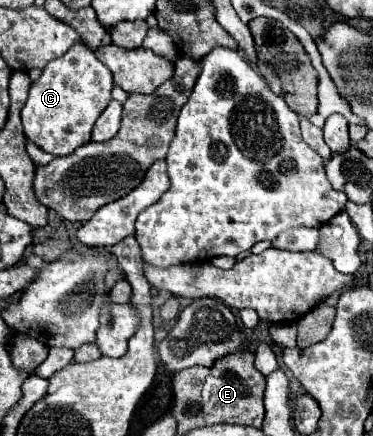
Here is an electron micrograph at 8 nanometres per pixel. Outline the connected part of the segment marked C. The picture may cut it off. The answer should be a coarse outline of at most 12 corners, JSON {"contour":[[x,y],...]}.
{"contour":[[86,43],[50,61],[22,109],[52,155],[90,141],[112,73]]}

